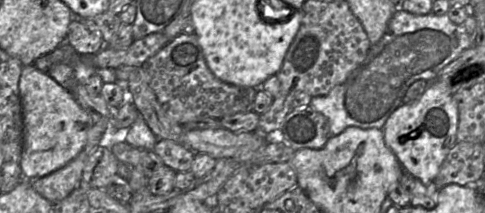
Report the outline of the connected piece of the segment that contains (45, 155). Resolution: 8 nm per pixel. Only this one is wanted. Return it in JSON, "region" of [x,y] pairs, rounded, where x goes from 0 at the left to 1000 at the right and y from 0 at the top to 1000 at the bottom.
{"region":[[[68,300],[45,319],[39,451],[47,563],[41,784],[47,836],[70,845],[126,793],[151,751],[171,700],[194,577],[144,427]]]}

